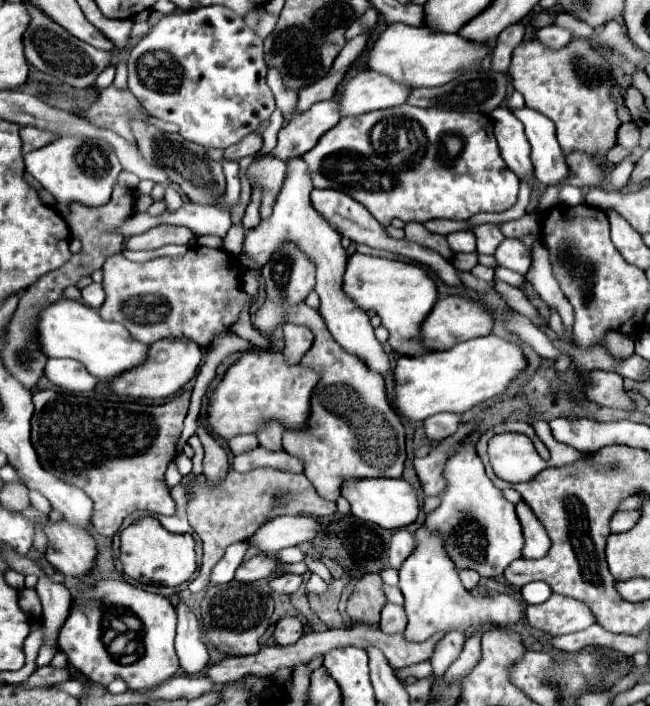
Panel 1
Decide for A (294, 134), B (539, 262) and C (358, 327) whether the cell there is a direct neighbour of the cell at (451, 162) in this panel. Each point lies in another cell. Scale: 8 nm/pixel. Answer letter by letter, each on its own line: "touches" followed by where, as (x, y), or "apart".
A: touches (320, 137)
B: apart
C: touches (308, 171)

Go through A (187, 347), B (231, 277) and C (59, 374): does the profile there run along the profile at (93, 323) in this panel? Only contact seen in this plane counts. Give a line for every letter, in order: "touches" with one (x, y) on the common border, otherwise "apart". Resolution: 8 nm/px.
A: touches (129, 368)
B: touches (123, 326)
C: touches (80, 363)

